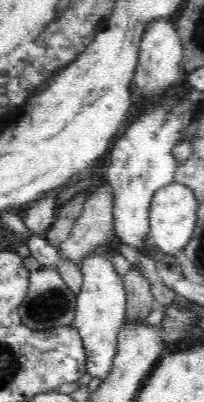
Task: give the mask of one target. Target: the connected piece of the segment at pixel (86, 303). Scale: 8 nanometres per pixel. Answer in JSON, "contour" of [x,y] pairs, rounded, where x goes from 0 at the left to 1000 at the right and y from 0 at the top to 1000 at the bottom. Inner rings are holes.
{"contour":[[[505,604],[397,649],[407,714],[373,739],[368,794],[353,803],[363,816],[387,823],[417,881],[426,881],[422,928],[436,930],[436,938],[495,948],[515,945],[554,920],[583,821],[613,801],[623,764],[623,731],[598,689],[574,684],[544,652],[525,647],[529,624],[529,607]]]}

